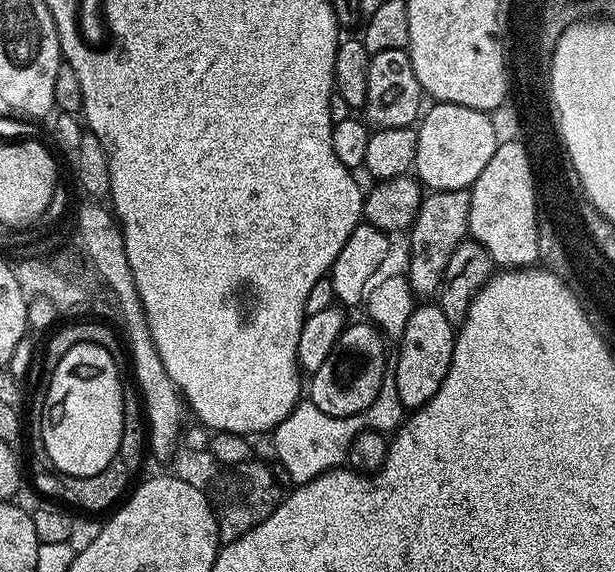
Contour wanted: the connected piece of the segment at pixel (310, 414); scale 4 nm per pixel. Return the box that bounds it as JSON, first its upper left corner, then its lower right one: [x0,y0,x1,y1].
[270,374,406,486]

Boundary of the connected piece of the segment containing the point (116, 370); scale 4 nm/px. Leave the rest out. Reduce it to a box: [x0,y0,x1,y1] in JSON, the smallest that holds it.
[38,346,126,476]

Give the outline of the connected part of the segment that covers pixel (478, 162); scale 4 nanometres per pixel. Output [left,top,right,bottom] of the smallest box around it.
[414,102,496,192]

